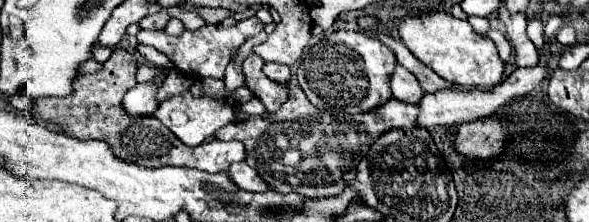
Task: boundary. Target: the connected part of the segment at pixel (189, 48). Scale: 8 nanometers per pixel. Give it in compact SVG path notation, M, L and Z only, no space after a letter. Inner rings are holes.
M252 16L248 20L240 20L236 22L234 26L230 28L224 28L224 26L216 26L216 24L206 24L204 28L200 30L184 30L180 36L170 36L170 34L164 34L164 30L160 32L152 32L152 30L140 30L136 34L138 42L140 44L148 44L148 46L154 46L162 52L166 52L174 64L178 66L178 70L182 70L184 74L188 76L200 76L200 78L224 78L224 70L226 66L230 64L230 54L234 48L242 46L250 36L256 36L260 30L264 28L264 24Z

